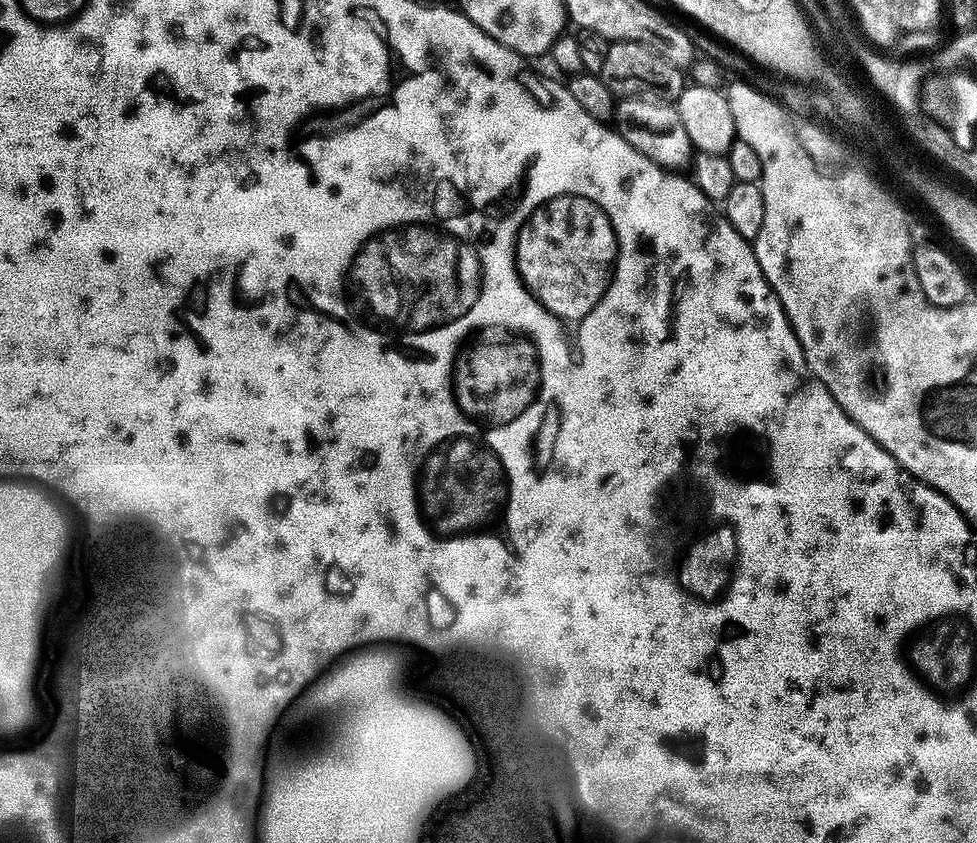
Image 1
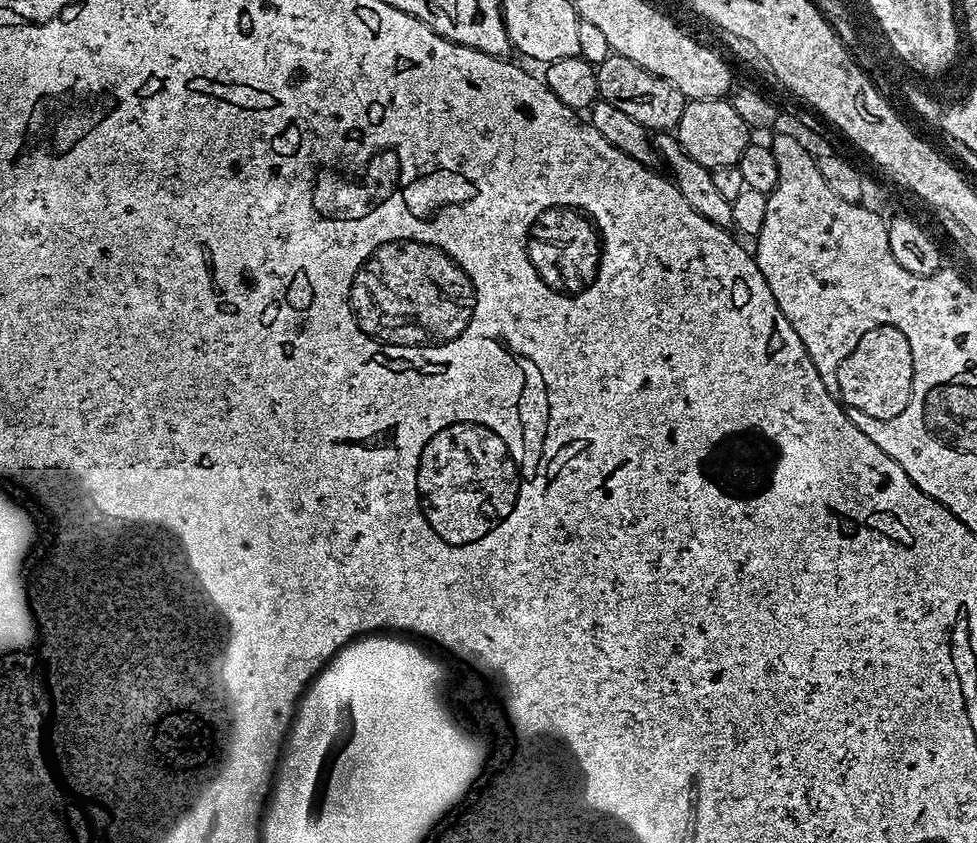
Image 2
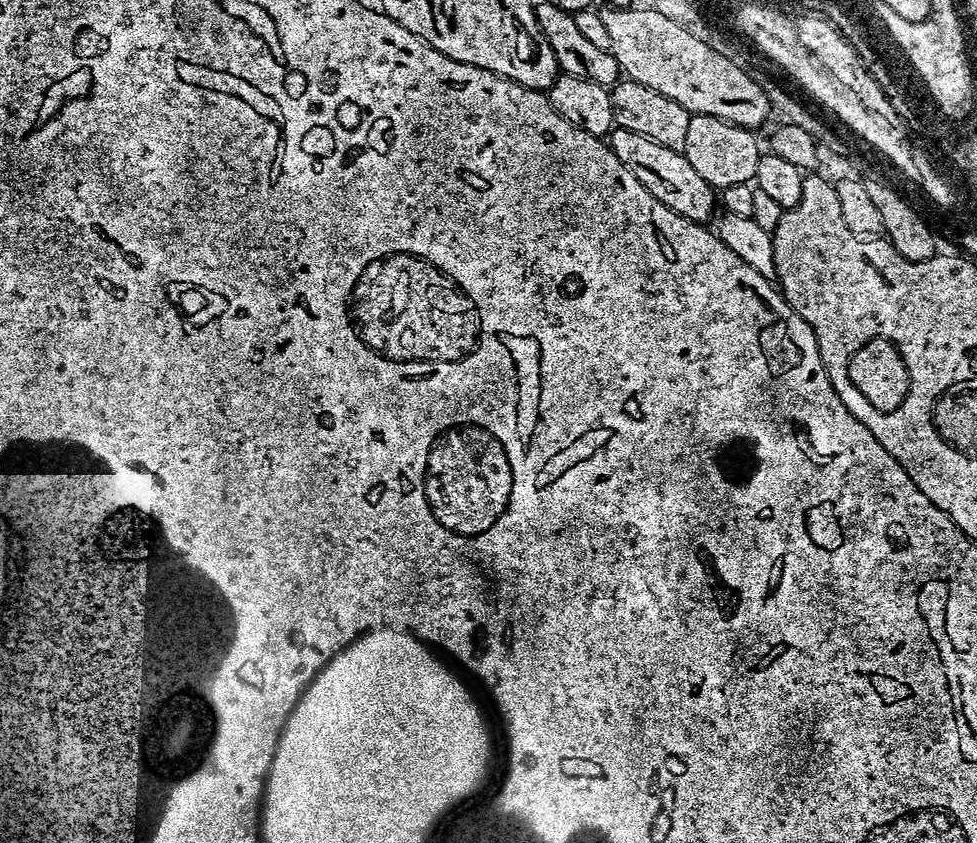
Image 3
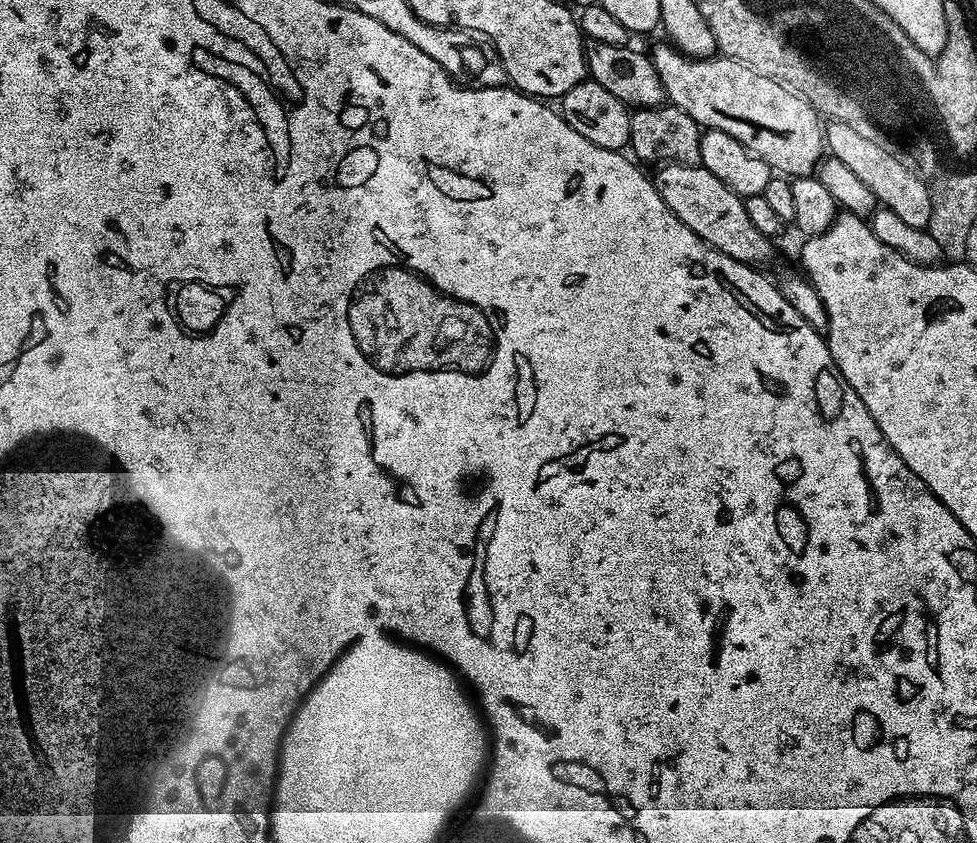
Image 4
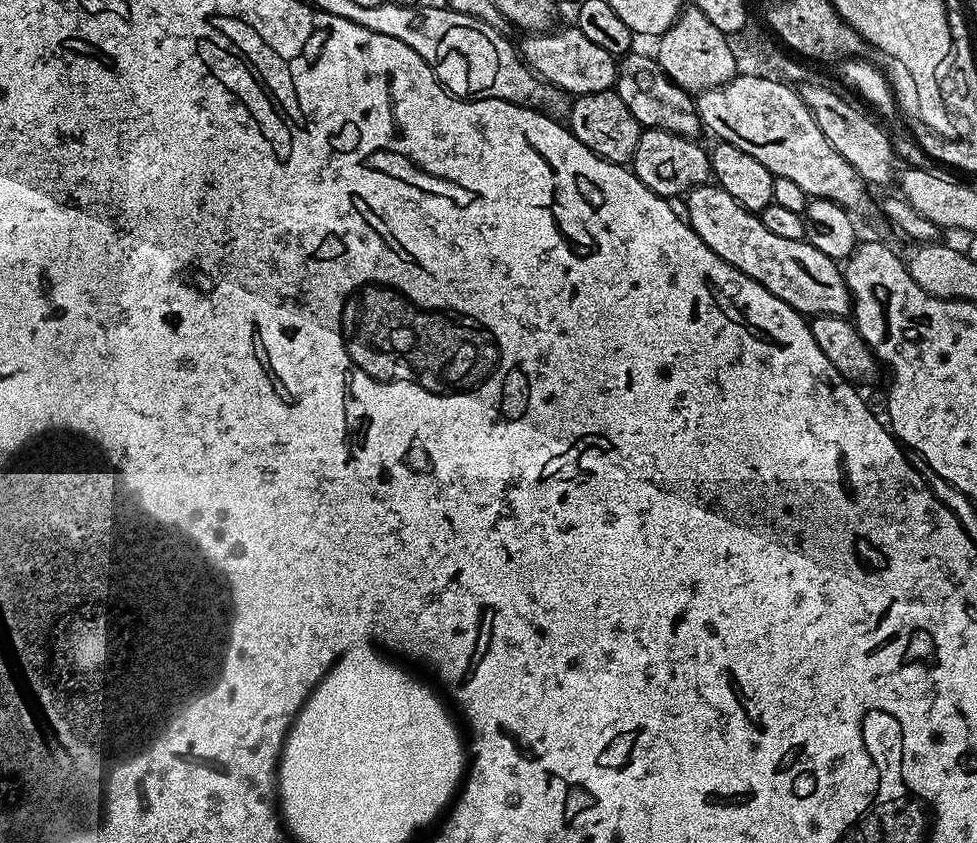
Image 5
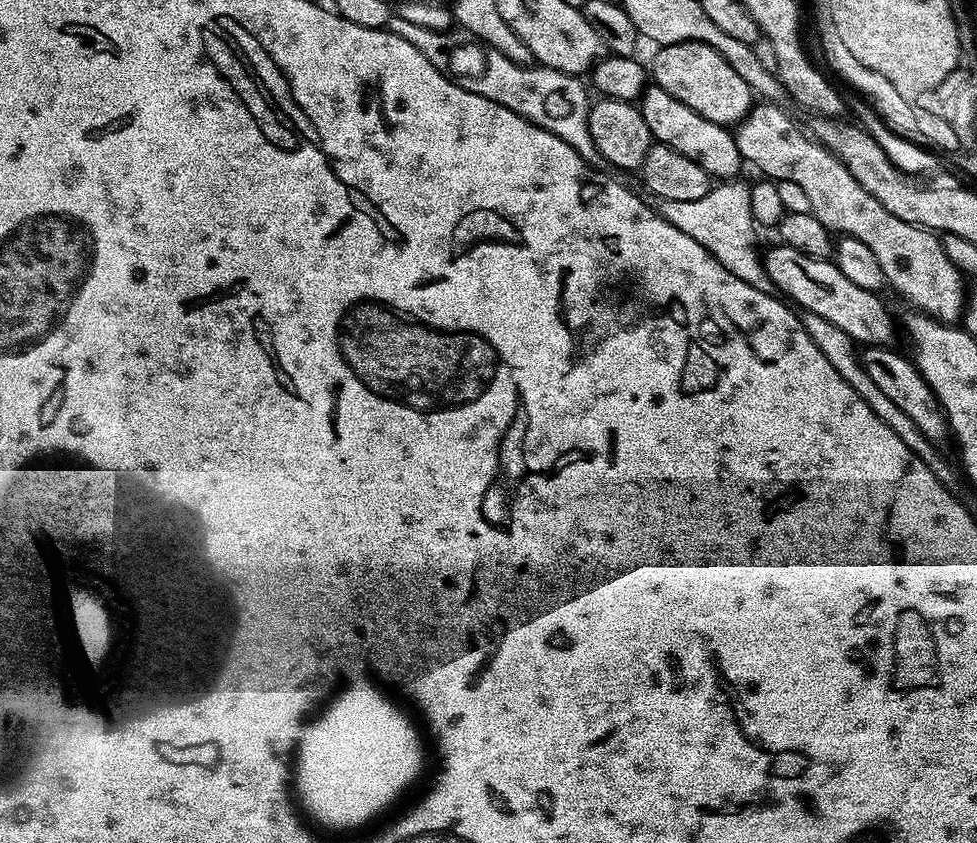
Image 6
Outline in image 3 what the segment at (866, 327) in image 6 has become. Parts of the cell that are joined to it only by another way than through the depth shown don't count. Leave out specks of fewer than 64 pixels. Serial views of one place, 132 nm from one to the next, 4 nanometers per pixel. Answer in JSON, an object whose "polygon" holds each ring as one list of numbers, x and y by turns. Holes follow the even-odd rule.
{"polygon":[[616,126,608,133,606,143,612,149,612,153,662,202,666,208,678,216,685,216,690,222,707,221,712,207,717,207,718,196,710,185,699,176,690,166,690,162,684,157,683,152,670,150,670,146,658,146,658,142,650,142,650,138,642,138,642,134,634,134,634,130]]}

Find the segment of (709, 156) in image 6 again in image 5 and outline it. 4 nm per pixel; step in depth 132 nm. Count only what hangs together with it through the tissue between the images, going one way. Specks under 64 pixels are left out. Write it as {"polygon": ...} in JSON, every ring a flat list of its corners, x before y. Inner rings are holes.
{"polygon":[[633,50,623,57,616,70,614,91,618,94,618,98,622,98,622,102,626,102,626,107,630,109,630,114,634,114,641,129,666,130,670,134,685,136,688,140,696,140,699,132,702,132,693,93,686,92,682,86,675,84,664,73,655,55,648,53,647,56,644,52]]}

